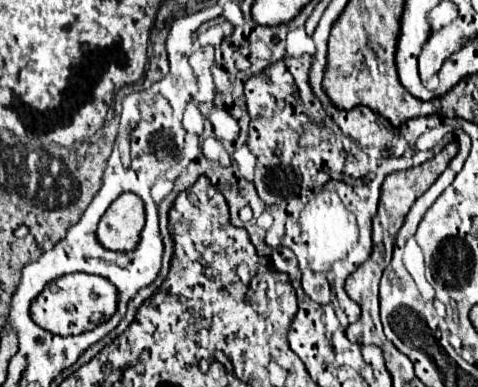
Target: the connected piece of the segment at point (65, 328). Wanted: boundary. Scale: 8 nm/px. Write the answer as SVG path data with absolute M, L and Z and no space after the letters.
M71 273L51 281L33 299L31 305L33 321L39 327L63 337L85 333L97 327L99 323L107 321L115 311L117 311L117 289L105 277L89 275L89 273Z

